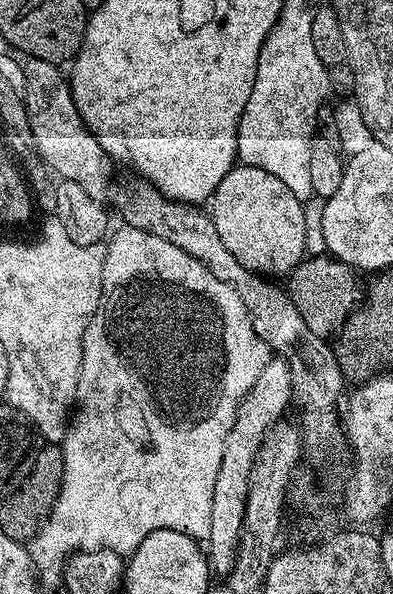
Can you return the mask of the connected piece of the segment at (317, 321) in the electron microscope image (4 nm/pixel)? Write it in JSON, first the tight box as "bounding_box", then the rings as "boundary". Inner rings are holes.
{"bounding_box":[287,257,358,340],"boundary":[[[306,257],[288,275],[287,293],[295,304],[299,316],[303,316],[303,324],[315,332],[315,336],[326,340],[332,339],[340,330],[345,319],[353,313],[353,289],[357,286],[358,275],[345,263],[337,261],[336,257],[311,258]]]}

